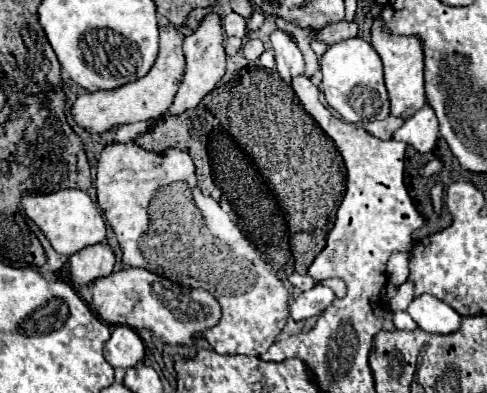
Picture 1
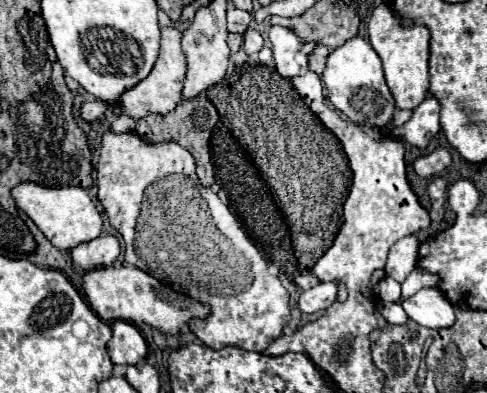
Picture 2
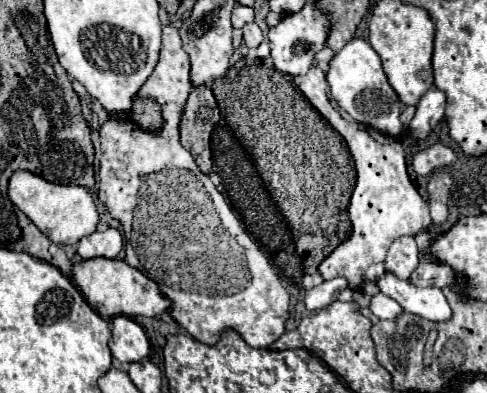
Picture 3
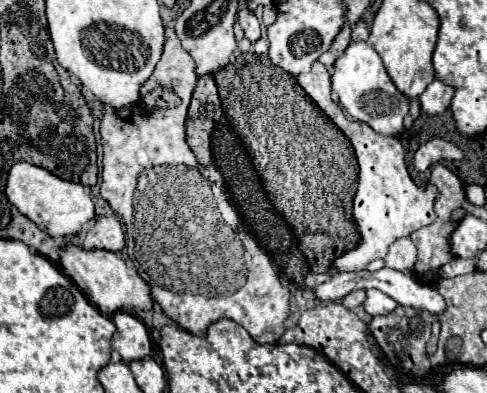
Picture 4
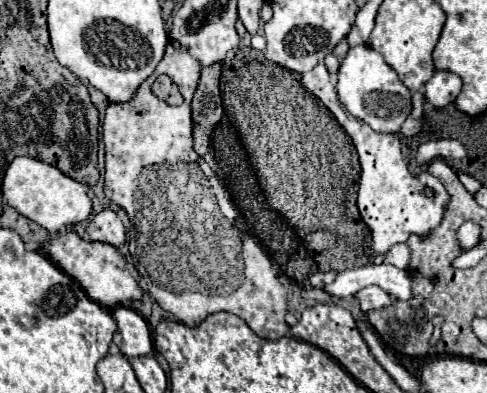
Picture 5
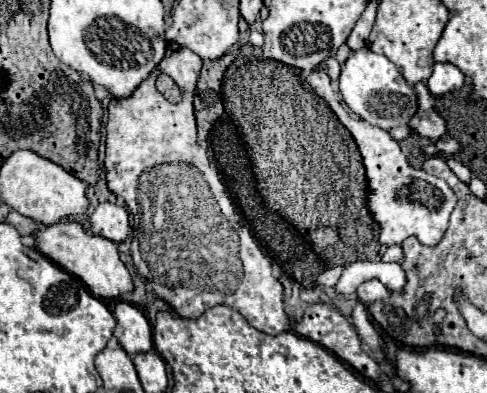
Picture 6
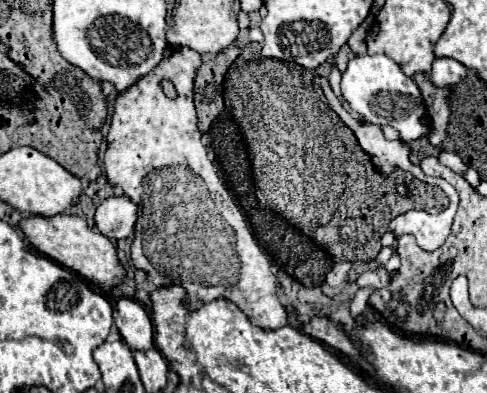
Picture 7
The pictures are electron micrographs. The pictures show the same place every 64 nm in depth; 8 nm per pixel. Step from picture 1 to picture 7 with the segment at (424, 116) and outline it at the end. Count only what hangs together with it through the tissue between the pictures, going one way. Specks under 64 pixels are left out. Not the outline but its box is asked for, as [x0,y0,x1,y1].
[430,58,466,88]

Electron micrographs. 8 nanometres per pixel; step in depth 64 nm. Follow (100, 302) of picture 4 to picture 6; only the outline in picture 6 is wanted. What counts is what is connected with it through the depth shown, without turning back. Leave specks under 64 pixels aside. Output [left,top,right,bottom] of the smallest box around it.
[36,222,134,300]

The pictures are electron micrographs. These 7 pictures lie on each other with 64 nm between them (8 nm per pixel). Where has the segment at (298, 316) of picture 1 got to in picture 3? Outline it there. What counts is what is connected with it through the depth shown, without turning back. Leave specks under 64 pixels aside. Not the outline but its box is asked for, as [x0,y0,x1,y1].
[304,278,346,312]

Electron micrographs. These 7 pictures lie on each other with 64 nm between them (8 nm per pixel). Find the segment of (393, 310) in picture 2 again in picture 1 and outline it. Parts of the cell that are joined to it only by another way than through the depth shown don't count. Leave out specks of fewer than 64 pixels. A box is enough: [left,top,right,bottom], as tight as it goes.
[392,312,416,330]

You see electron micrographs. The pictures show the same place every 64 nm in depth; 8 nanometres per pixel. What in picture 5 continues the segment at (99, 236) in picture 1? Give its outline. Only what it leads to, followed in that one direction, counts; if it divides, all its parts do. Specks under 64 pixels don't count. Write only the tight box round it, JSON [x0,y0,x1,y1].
[2,156,92,236]

